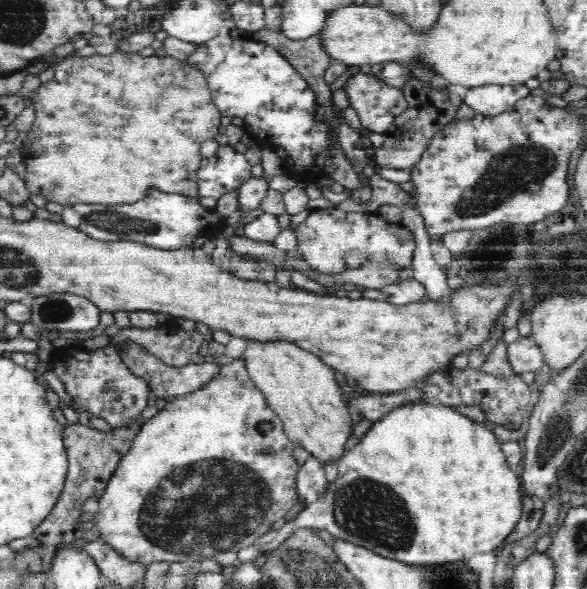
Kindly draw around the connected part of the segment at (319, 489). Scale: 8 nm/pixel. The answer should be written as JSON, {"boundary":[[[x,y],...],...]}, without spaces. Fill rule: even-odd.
{"boundary":[[[309,456],[305,464],[301,465],[298,470],[296,483],[298,496],[303,504],[311,504],[327,490],[330,482],[325,477],[322,462]]]}

